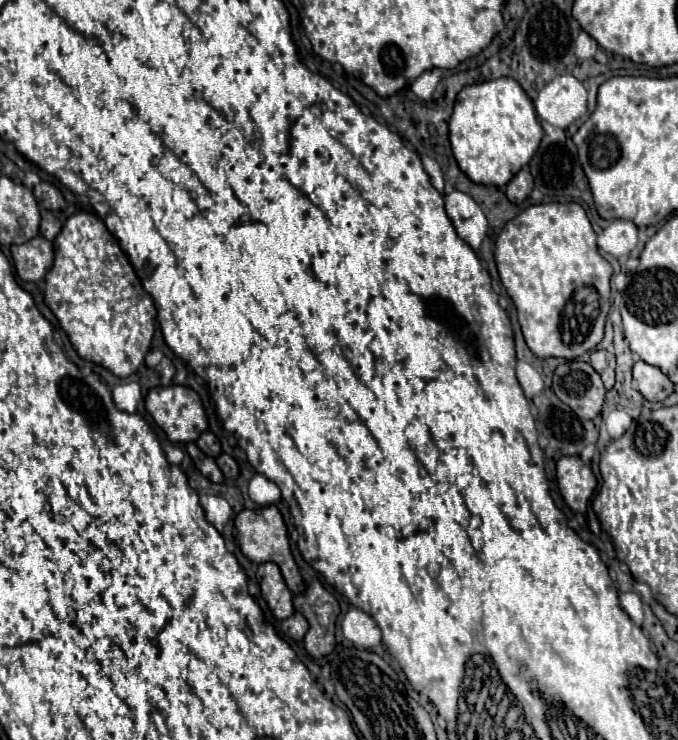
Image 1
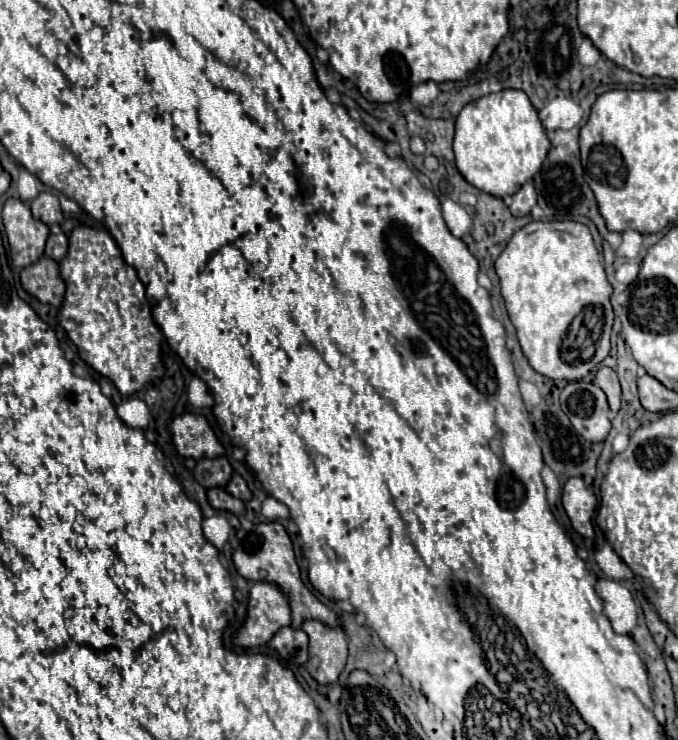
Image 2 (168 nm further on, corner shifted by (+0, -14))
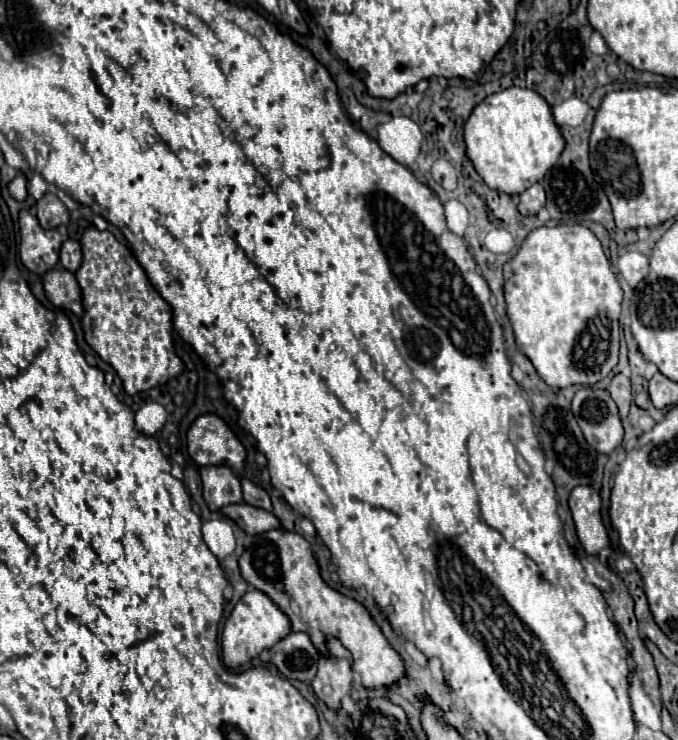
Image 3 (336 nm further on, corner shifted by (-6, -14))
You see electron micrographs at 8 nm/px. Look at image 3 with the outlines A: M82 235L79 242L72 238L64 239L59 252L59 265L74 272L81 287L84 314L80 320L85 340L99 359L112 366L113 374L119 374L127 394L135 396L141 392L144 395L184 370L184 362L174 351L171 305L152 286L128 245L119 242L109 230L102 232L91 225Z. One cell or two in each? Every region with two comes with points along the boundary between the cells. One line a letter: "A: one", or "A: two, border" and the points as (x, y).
A: two, border (80, 241), (81, 260), (74, 273)

